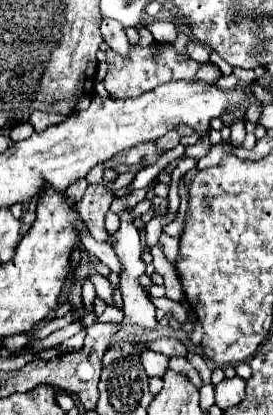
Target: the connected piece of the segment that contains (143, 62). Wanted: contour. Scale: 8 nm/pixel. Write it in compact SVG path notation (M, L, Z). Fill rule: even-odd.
M154 42L148 47L130 46L130 56L122 58L118 53L108 48L106 50L106 63L108 74L104 78L104 86L110 92L110 96L118 98L136 98L144 92L154 90L156 86L172 80L204 80L204 82L216 82L222 78L222 70L214 64L202 64L194 62L186 54L178 54L172 44Z

